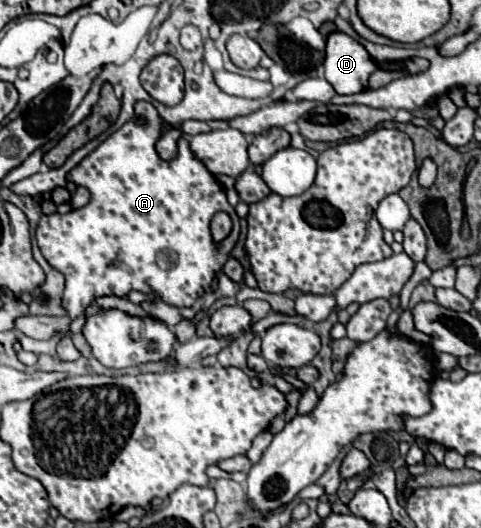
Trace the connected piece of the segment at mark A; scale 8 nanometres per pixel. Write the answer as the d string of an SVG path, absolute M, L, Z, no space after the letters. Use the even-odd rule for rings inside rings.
M138 101L138 103L134 105L134 113L136 113L136 117L140 117L140 115L146 117L146 121L148 121L146 127L136 125L134 119L130 119L130 121L124 123L116 133L112 133L104 143L100 143L90 155L86 155L86 157L68 173L68 177L66 177L66 179L70 179L72 183L82 185L82 187L86 187L86 189L90 191L90 195L92 195L90 203L84 205L82 209L70 211L70 213L66 213L66 215L60 215L60 213L42 215L42 219L40 219L40 223L38 223L38 229L36 229L36 241L38 241L38 247L40 247L42 255L46 257L46 261L48 261L54 269L58 269L60 273L64 273L64 277L66 277L66 289L64 289L64 295L62 295L62 307L64 307L64 311L70 315L70 319L76 319L78 315L82 315L84 309L96 299L96 295L120 295L120 297L124 297L130 289L136 289L136 291L142 291L142 293L154 293L154 295L162 297L164 303L174 305L174 307L190 307L198 297L202 297L206 291L210 291L214 277L222 271L224 263L228 261L228 257L230 257L230 253L232 253L232 249L236 247L238 237L240 237L240 217L236 215L234 207L228 203L226 193L224 193L222 185L216 181L216 177L210 175L210 171L206 171L206 167L202 167L202 163L198 163L198 159L194 159L194 153L190 151L188 139L186 139L186 137L178 139L178 157L176 157L176 159L172 159L172 161L162 161L162 159L158 157L154 145L156 145L156 141L162 137L164 119L162 119L160 113L156 111L156 107L154 107L152 103L148 103L148 101ZM218 211L228 213L230 219L232 219L232 223L234 223L234 227L232 227L232 233L228 235L228 239L226 239L224 243L214 245L214 243L210 241L210 229L208 229L208 225L210 225L210 219L212 219Z

